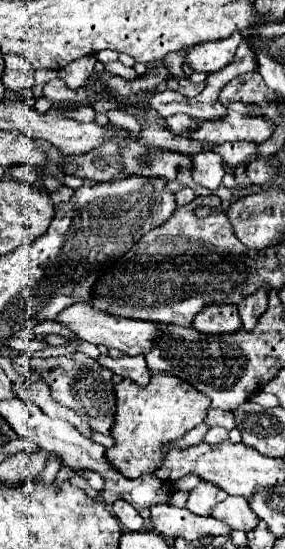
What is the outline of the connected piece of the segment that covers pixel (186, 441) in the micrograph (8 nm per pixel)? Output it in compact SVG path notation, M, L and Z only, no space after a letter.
M203 422L203 424L199 424L197 428L193 428L191 432L187 432L185 434L185 438L181 438L181 440L177 440L177 442L173 442L173 444L169 444L169 448L181 448L181 446L191 446L191 444L199 444L203 438L205 438L205 434L207 434L207 430L209 430L209 426Z

